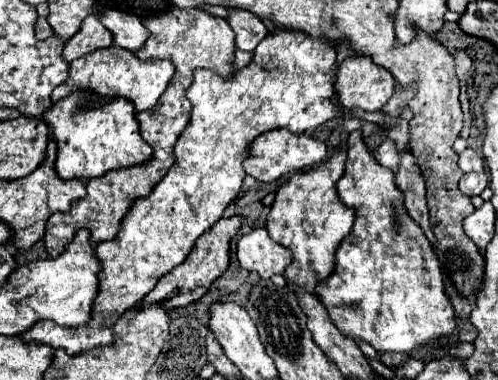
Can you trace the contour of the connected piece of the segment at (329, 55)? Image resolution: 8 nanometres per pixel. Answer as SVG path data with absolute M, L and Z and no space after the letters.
M281 29L263 39L253 53L253 61L245 69L237 71L229 81L213 73L211 69L195 69L195 81L185 93L185 97L193 103L191 121L173 149L175 163L147 197L133 201L117 237L113 241L101 241L97 245L97 255L103 263L103 275L99 275L99 295L95 299L91 323L87 327L77 327L75 331L67 331L67 327L55 327L55 323L37 323L31 331L23 333L25 341L39 341L55 349L61 347L69 355L83 353L99 345L111 345L113 325L117 323L117 319L129 307L137 305L163 275L185 261L185 257L195 247L195 241L221 219L225 207L237 197L245 177L245 171L243 167L239 167L239 163L249 157L253 139L265 131L281 127L287 127L289 131L301 135L339 115L335 105L331 105L329 101L333 95L335 77L335 47L331 41L315 39L301 31Z

